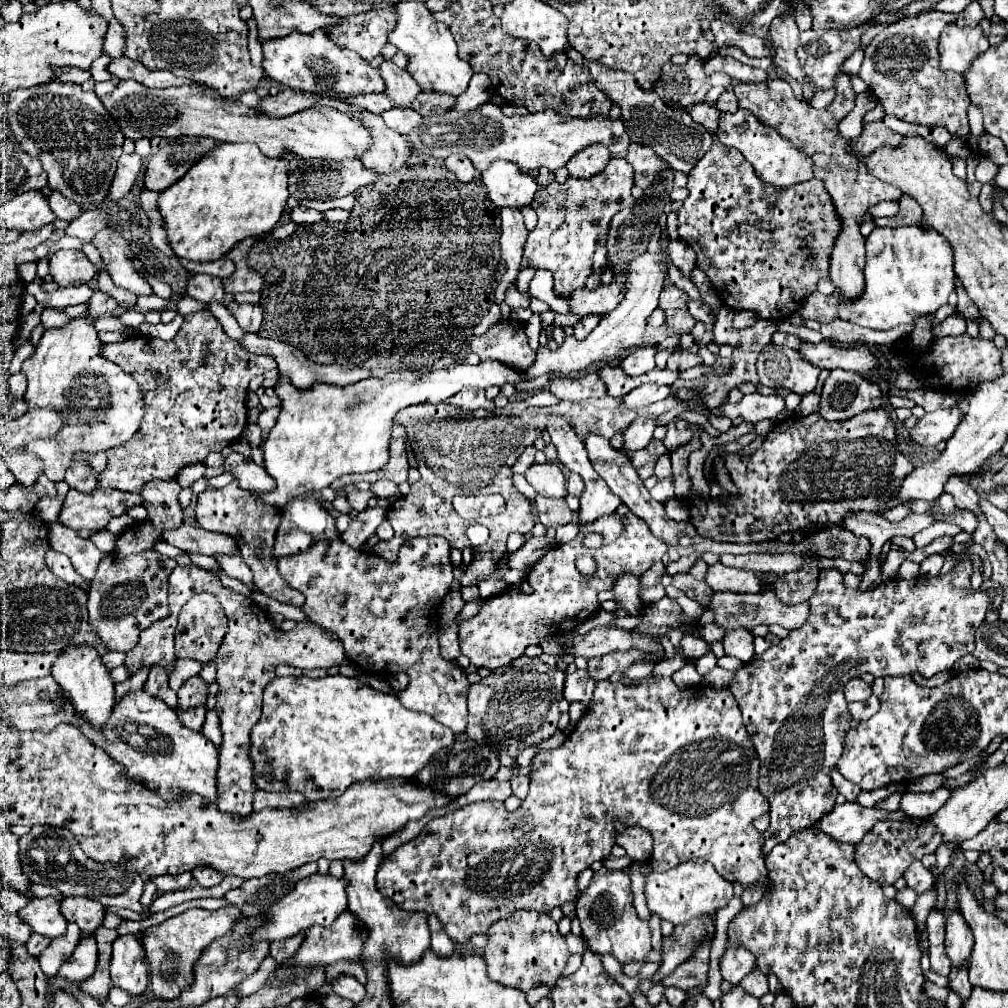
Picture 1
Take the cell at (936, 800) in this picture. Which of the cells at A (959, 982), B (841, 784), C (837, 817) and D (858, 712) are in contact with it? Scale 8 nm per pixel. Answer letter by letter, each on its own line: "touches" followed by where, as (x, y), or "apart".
A: apart
B: apart
C: touches (902, 812)
D: apart

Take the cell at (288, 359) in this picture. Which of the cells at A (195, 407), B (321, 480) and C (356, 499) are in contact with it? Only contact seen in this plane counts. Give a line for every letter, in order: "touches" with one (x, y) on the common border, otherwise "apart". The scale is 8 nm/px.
A: touches (258, 354)
B: touches (334, 383)
C: apart

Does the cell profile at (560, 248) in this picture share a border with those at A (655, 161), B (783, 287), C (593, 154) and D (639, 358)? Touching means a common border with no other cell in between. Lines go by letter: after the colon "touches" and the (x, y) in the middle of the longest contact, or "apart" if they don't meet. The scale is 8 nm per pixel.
A: touches (630, 168)
B: apart
C: touches (592, 175)
D: apart

